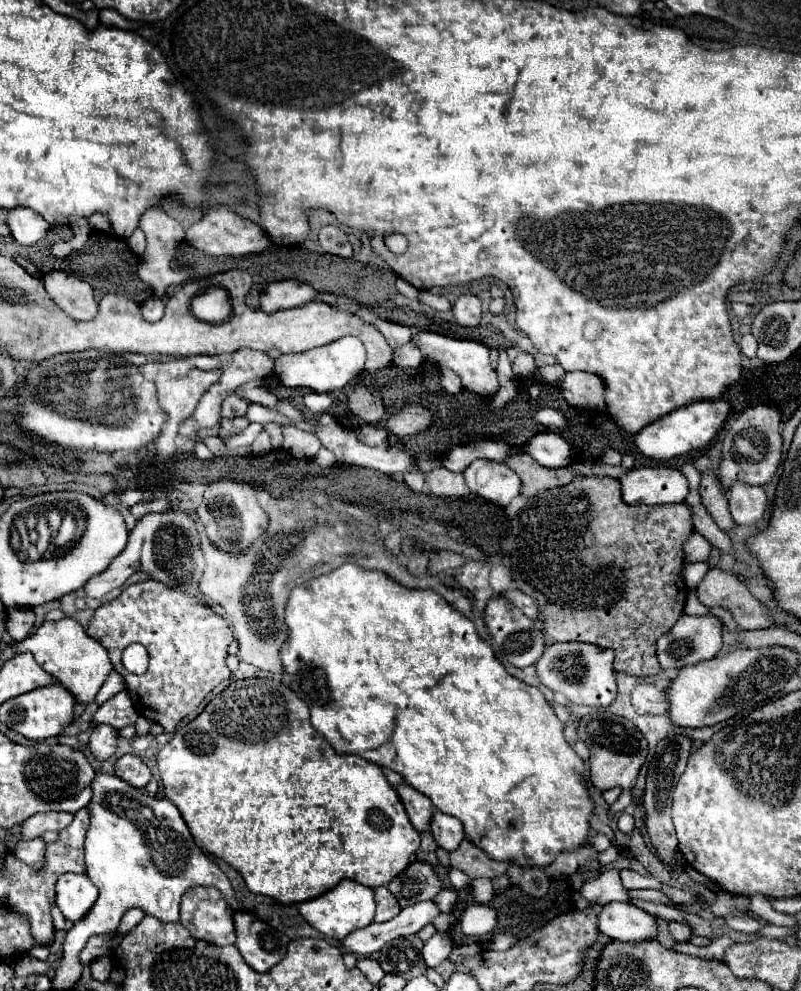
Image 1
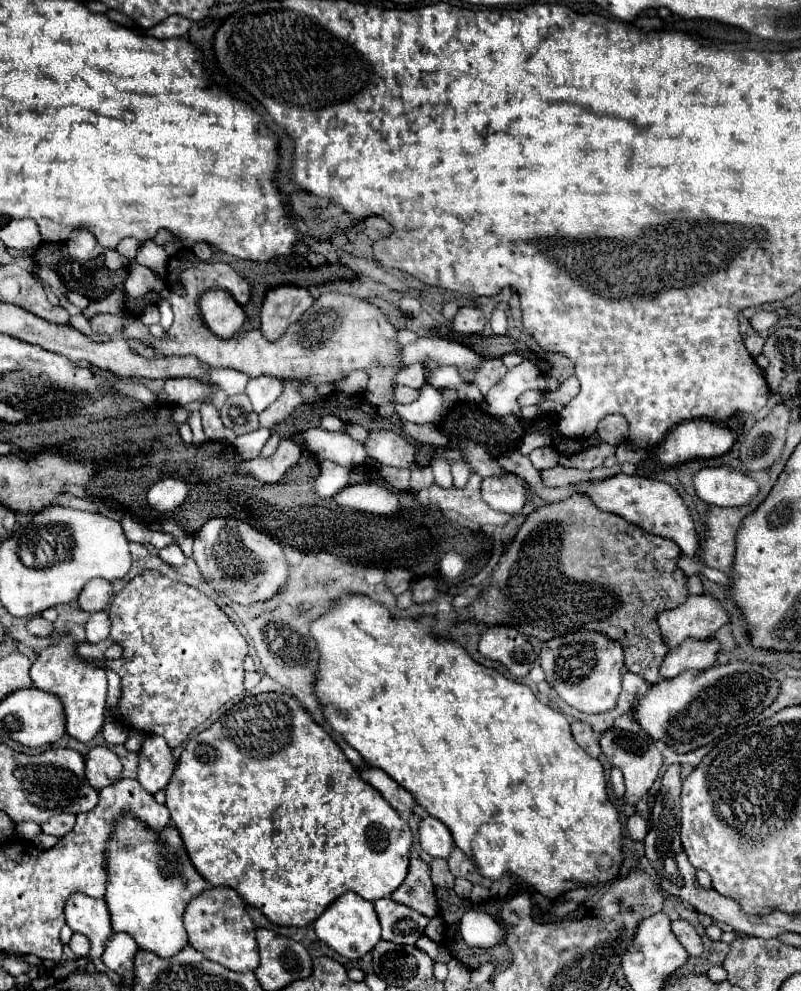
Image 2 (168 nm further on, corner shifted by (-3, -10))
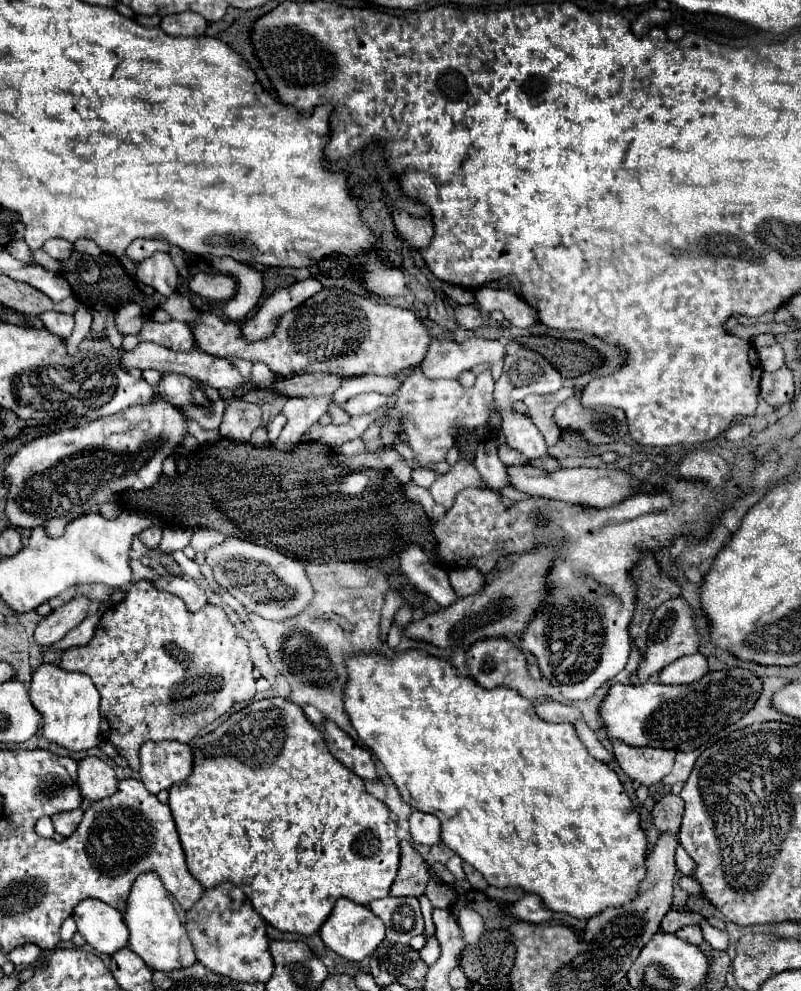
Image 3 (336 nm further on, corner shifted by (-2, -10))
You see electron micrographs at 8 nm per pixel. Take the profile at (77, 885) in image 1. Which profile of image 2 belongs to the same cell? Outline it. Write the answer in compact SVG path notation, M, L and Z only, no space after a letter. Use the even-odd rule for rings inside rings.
M75 892L69 896L65 904L65 920L73 932L85 934L89 938L91 942L89 958L101 958L103 942L113 934L105 900L97 900Z

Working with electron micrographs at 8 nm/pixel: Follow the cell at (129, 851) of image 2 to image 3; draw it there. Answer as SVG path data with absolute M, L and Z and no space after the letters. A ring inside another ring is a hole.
M142 874L134 882L130 896L128 896L128 908L124 912L124 922L130 930L128 948L136 952L150 970L178 970L180 966L192 966L196 962L196 954L192 948L192 942L186 934L186 912L178 902L172 902L172 896L160 882L156 874Z

